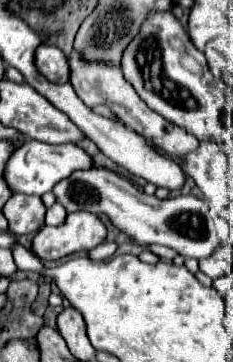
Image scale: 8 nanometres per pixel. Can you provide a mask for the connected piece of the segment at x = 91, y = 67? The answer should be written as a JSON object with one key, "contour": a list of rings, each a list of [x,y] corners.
{"contour":[[[72,50],[70,72],[72,72],[70,74],[70,84],[74,86],[76,94],[82,98],[82,102],[86,106],[92,108],[92,106],[98,106],[98,104],[106,104],[106,106],[110,106],[110,110],[118,116],[118,120],[124,126],[132,128],[140,136],[146,136],[148,140],[152,140],[164,152],[174,154],[174,156],[182,156],[186,152],[188,146],[182,142],[182,138],[178,138],[178,136],[186,136],[186,132],[178,130],[178,126],[174,126],[172,122],[166,122],[164,118],[158,118],[158,114],[154,114],[154,110],[150,110],[146,106],[146,102],[142,102],[138,98],[138,94],[134,94],[134,88],[122,78],[122,70],[118,66],[114,66],[112,62],[84,60],[78,50]]]}

